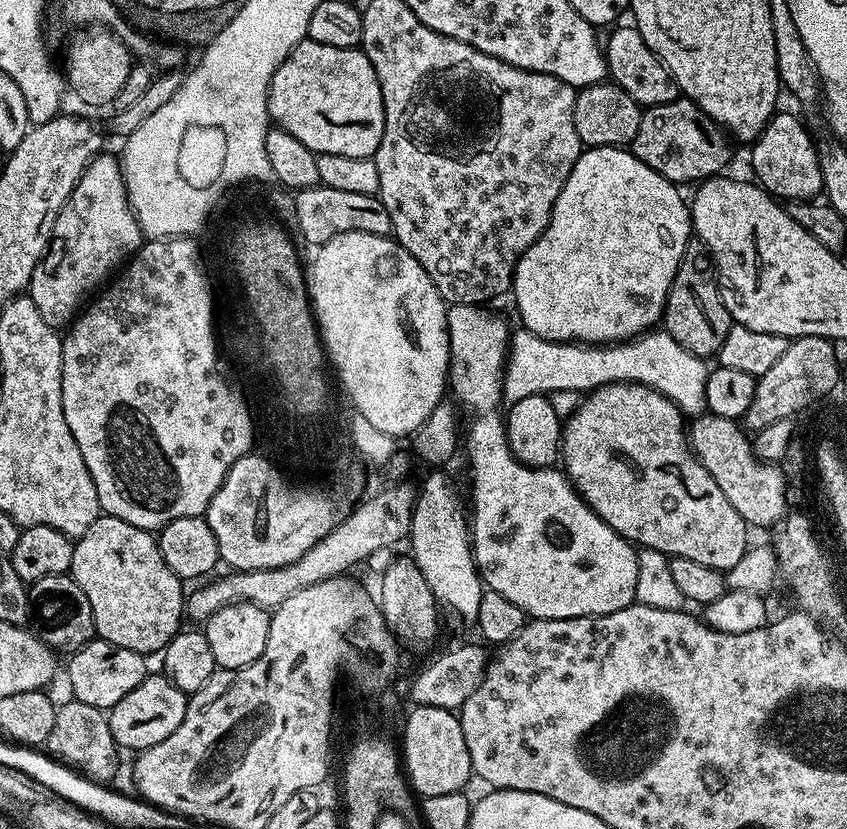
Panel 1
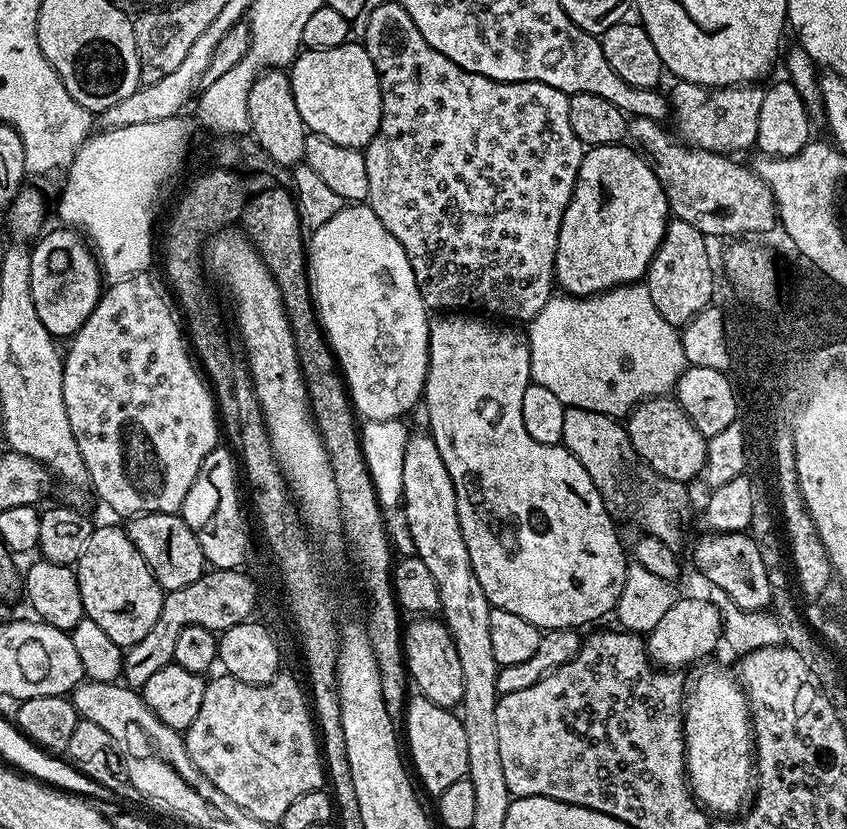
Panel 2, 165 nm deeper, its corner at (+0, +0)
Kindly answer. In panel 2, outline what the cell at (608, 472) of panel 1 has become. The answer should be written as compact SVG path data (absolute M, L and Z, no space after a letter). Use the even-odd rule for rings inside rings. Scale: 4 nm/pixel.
M742 532L704 534L704 537L696 544L696 568L709 580L709 585L712 588L722 590L740 607L741 612L763 612L771 605L770 578L768 577L766 567L762 564L758 546L748 534Z

